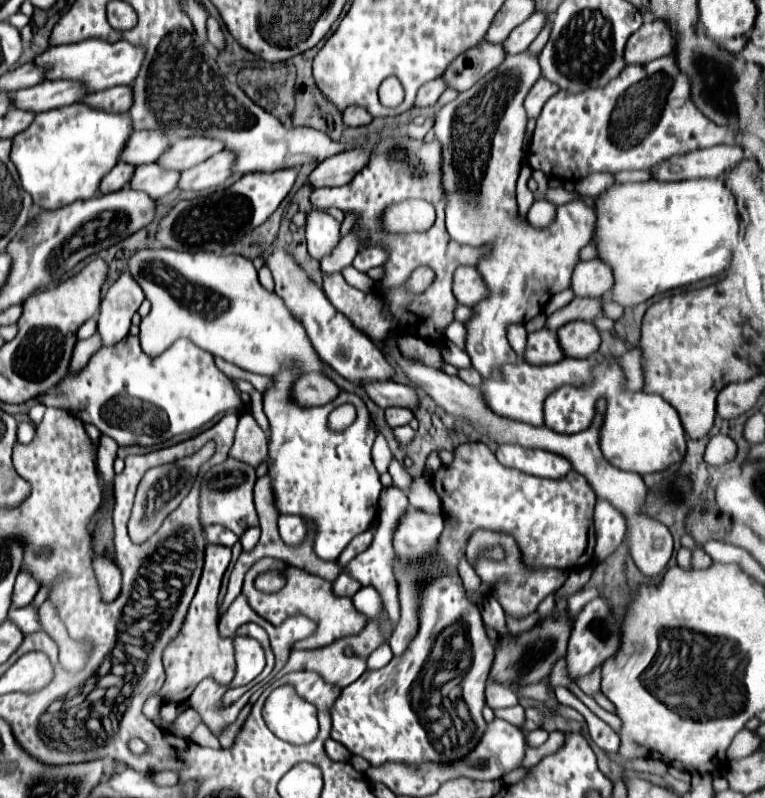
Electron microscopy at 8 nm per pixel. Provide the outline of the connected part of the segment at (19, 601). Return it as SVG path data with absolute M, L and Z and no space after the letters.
M22 571L16 579L16 585L14 585L14 595L12 595L12 607L26 607L32 603L32 599L36 597L40 589L40 583L28 573L28 571Z

